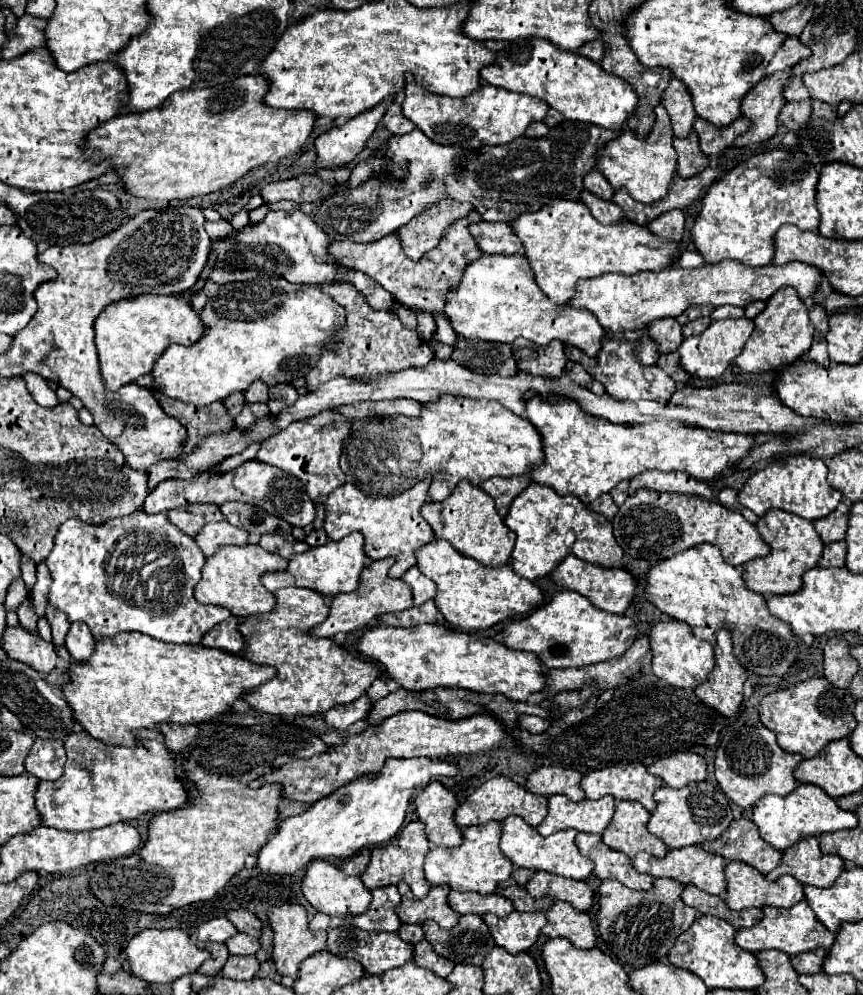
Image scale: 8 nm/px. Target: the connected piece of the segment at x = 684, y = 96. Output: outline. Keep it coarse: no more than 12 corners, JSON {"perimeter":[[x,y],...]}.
{"perimeter":[[672,79],[660,103],[674,137],[688,137],[696,111],[684,83]]}

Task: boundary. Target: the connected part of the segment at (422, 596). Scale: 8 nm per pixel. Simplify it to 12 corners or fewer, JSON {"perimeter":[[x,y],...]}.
{"perimeter":[[416,567],[402,575],[412,589],[412,603],[420,607],[432,599],[436,585]]}

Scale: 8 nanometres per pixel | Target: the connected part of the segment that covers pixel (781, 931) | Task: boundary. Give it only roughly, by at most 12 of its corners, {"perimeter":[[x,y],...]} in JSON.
{"perimeter":[[806,901],[762,907],[754,927],[736,931],[744,951],[798,955],[830,949],[834,933]]}

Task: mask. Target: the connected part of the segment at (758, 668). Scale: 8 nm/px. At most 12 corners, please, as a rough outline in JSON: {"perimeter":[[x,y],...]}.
{"perimeter":[[718,547],[652,565],[646,599],[754,675],[796,661],[792,629]]}

